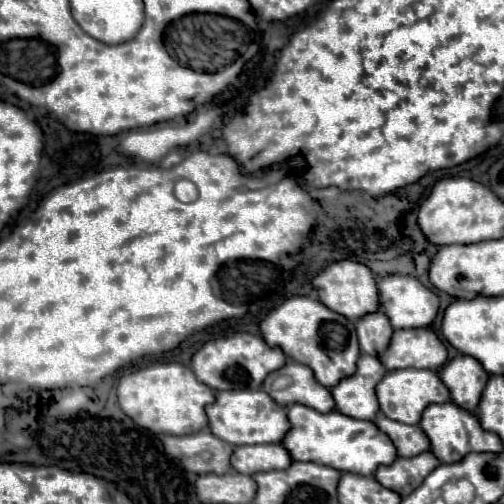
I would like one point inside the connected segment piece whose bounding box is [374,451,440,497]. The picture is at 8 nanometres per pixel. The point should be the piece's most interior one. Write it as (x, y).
(406, 473)

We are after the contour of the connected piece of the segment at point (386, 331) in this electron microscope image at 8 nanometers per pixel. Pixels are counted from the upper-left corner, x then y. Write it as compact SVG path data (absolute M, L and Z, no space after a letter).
M382 311L364 315L362 319L356 321L356 335L358 335L360 351L374 357L380 355L388 347L392 331L394 329Z

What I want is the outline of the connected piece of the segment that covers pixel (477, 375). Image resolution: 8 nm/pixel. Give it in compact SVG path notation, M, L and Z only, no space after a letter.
M456 355L452 361L448 361L442 367L440 379L450 389L452 403L458 405L460 409L474 413L478 407L482 389L488 381L488 373L474 357Z

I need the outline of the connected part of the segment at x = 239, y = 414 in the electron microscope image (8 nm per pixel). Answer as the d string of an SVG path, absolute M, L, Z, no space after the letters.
M244 389L244 391L218 391L216 393L216 401L206 407L206 415L208 415L208 427L210 431L230 443L230 445L246 445L246 443L280 443L284 433L290 429L288 419L286 419L286 411L276 405L268 393L264 391L252 391L252 389Z

